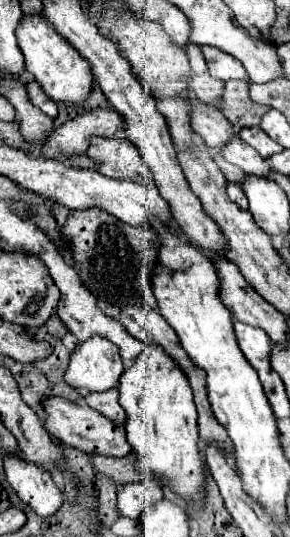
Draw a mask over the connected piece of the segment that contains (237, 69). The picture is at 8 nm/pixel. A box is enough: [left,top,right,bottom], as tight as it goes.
[201,46,247,82]

